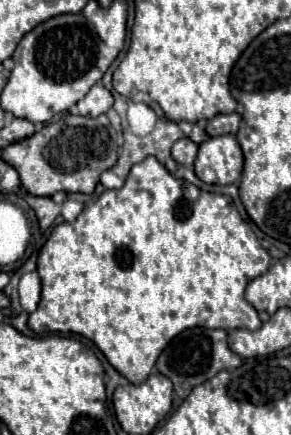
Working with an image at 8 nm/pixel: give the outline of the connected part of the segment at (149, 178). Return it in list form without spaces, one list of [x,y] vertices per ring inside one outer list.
[[[148,156],[132,166],[120,190],[106,190],[94,204],[84,206],[74,222],[62,222],[52,230],[38,254],[42,300],[30,314],[28,326],[38,334],[74,332],[90,338],[122,376],[140,384],[152,372],[166,344],[182,330],[194,326],[260,328],[262,322],[246,302],[244,290],[268,266],[268,250],[262,248],[228,196],[204,192],[180,180],[154,156]]]

